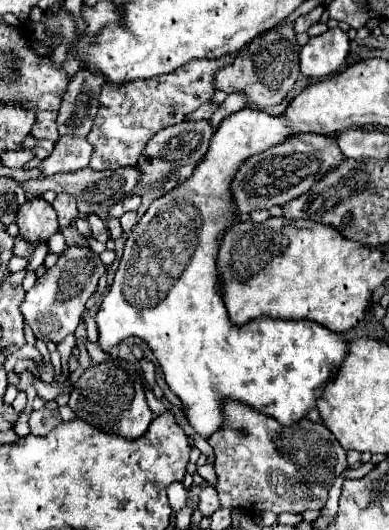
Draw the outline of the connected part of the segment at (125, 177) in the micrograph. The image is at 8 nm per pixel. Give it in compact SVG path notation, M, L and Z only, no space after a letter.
M81 168L77 172L63 172L63 174L53 174L47 178L35 178L35 180L27 180L27 182L19 182L21 188L25 190L25 194L31 196L41 196L47 191L65 192L75 196L77 200L77 208L79 214L97 214L99 218L105 220L109 208L115 202L121 202L123 196L129 196L131 190L137 184L137 168L117 168L117 170L105 170L105 172L95 172L89 168Z

